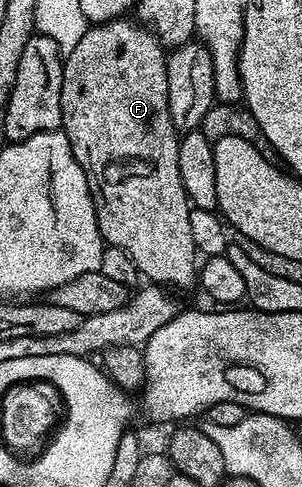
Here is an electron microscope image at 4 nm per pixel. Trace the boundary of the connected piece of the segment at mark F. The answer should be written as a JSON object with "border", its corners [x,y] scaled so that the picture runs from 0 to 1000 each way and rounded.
{"border":[[[377,39],[325,49],[318,55],[295,55],[265,80],[248,101],[228,115],[212,119],[202,144],[209,146],[209,170],[202,172],[202,265],[222,277],[235,294],[235,306],[248,326],[281,345],[285,359],[295,361],[305,386],[315,390],[315,411],[321,415],[321,456],[338,489],[361,503],[394,507],[421,515],[421,524],[437,532],[444,546],[467,552],[497,569],[507,581],[523,587],[563,589],[560,585],[619,585],[646,573],[646,536],[639,544],[639,520],[646,505],[632,483],[632,458],[626,456],[626,431],[632,415],[623,396],[606,384],[606,368],[593,359],[593,331],[586,326],[586,304],[593,275],[566,253],[560,234],[560,181],[553,179],[553,109],[533,88],[470,55],[450,41]]]}

